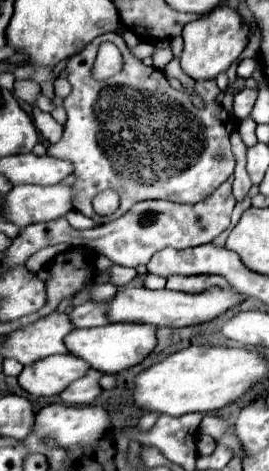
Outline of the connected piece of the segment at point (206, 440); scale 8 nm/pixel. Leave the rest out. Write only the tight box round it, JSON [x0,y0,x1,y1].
[197,435,215,455]

